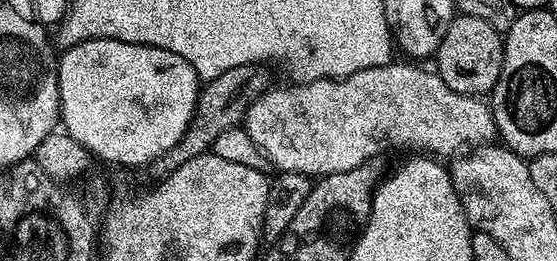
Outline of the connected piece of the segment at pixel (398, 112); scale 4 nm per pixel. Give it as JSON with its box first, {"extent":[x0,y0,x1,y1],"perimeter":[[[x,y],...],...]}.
{"extent":[244,62,496,178],"perimeter":[[[391,62],[384,66],[369,68],[368,70],[360,70],[356,74],[346,76],[343,80],[313,80],[307,84],[295,83],[294,88],[274,88],[262,93],[255,99],[254,103],[246,109],[244,113],[244,127],[246,133],[252,138],[252,142],[256,142],[256,146],[260,146],[260,150],[266,155],[267,161],[271,165],[275,164],[278,172],[299,172],[311,178],[321,178],[331,176],[337,172],[347,172],[356,166],[365,164],[378,158],[381,152],[386,152],[389,148],[427,148],[427,153],[437,154],[439,157],[450,156],[465,153],[467,150],[473,149],[475,146],[486,146],[491,143],[490,139],[495,139],[496,129],[494,126],[494,115],[490,113],[490,105],[485,99],[477,96],[465,96],[464,94],[456,94],[456,90],[452,90],[442,81],[437,71],[426,68],[417,68],[417,63],[406,62],[410,64],[397,64]]]}

